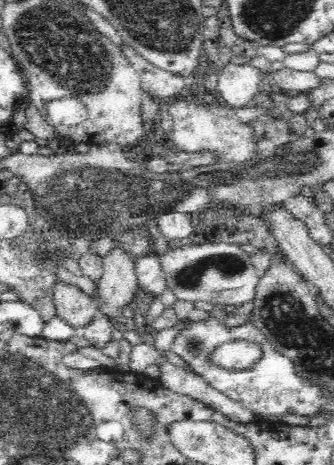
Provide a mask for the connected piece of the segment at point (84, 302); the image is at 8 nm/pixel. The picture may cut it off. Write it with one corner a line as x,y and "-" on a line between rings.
61,279
52,284
52,299
56,315
79,330
94,316
100,314
98,301
94,295

